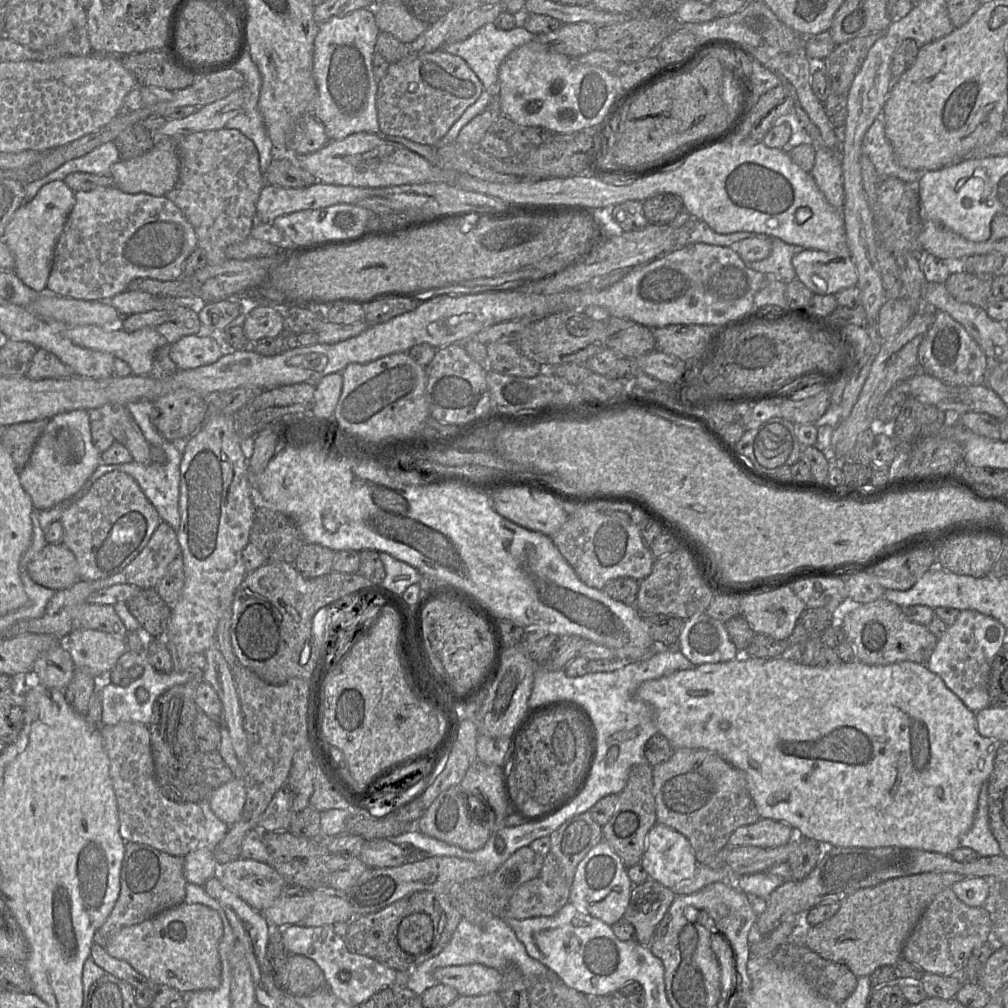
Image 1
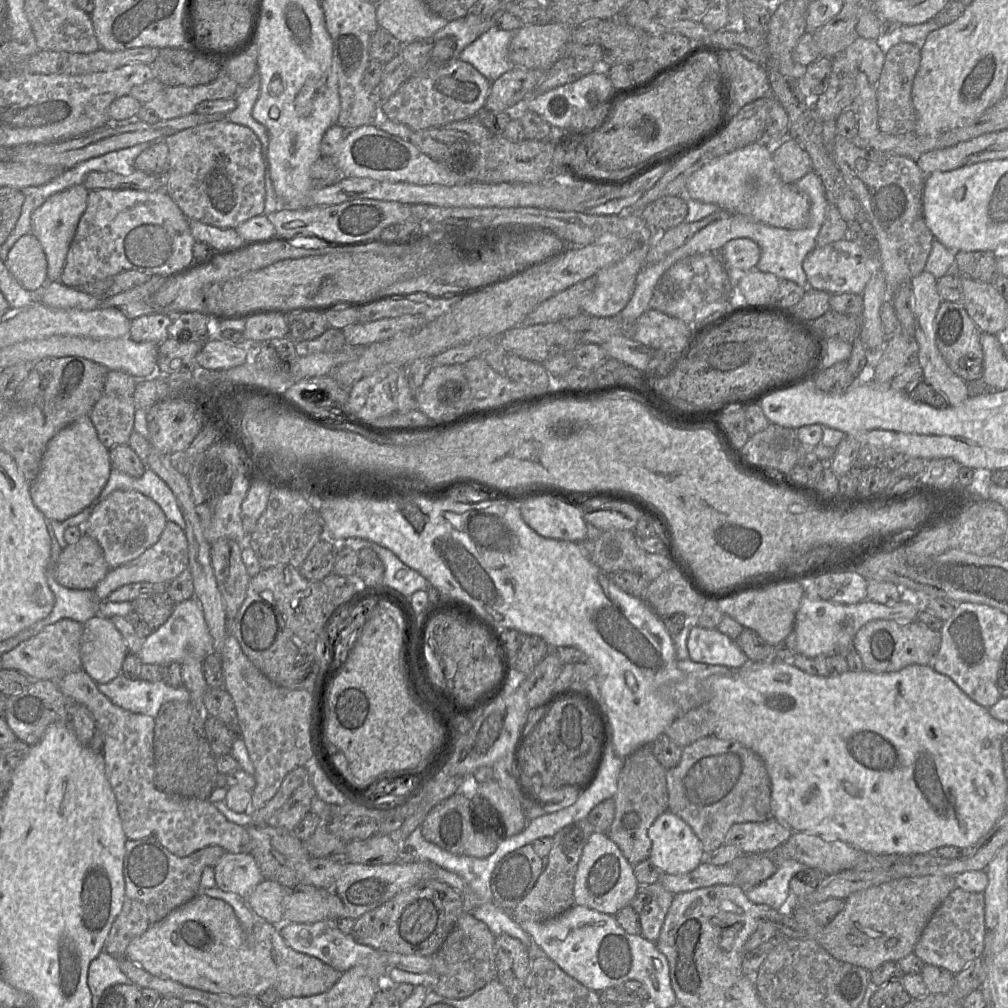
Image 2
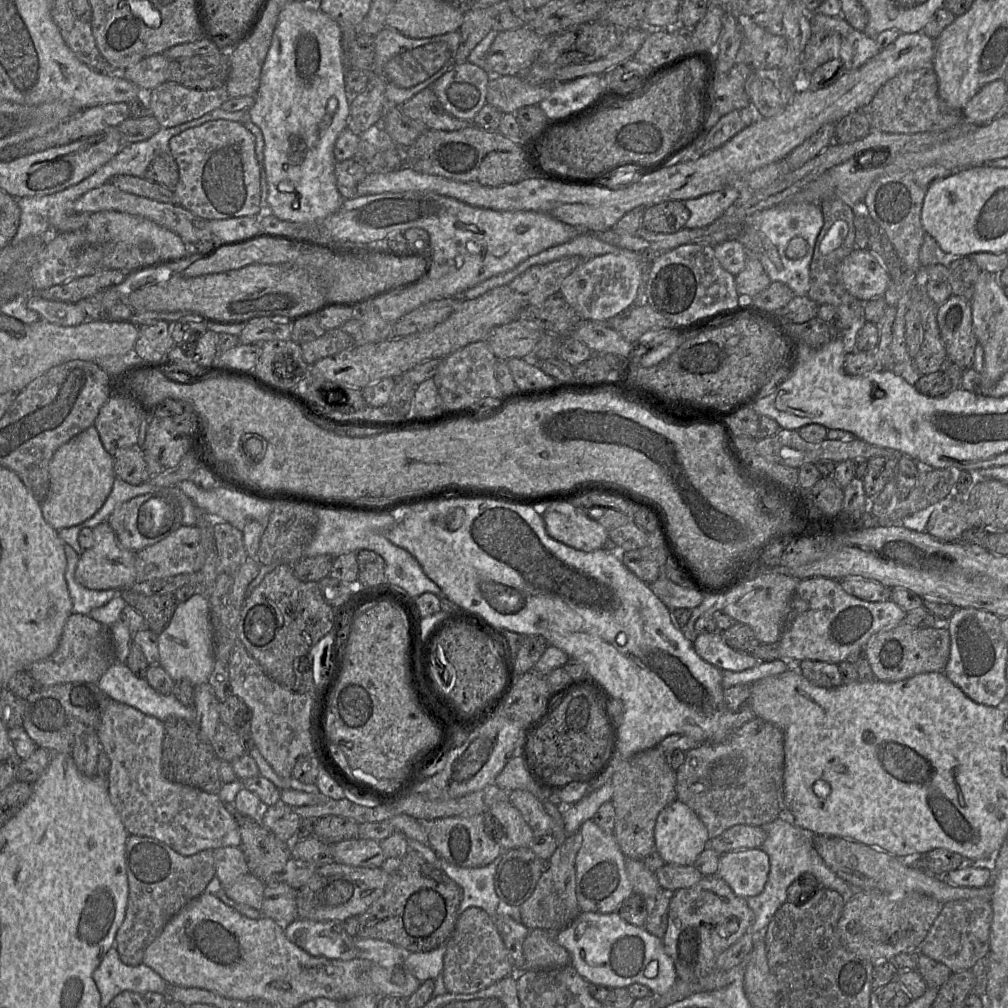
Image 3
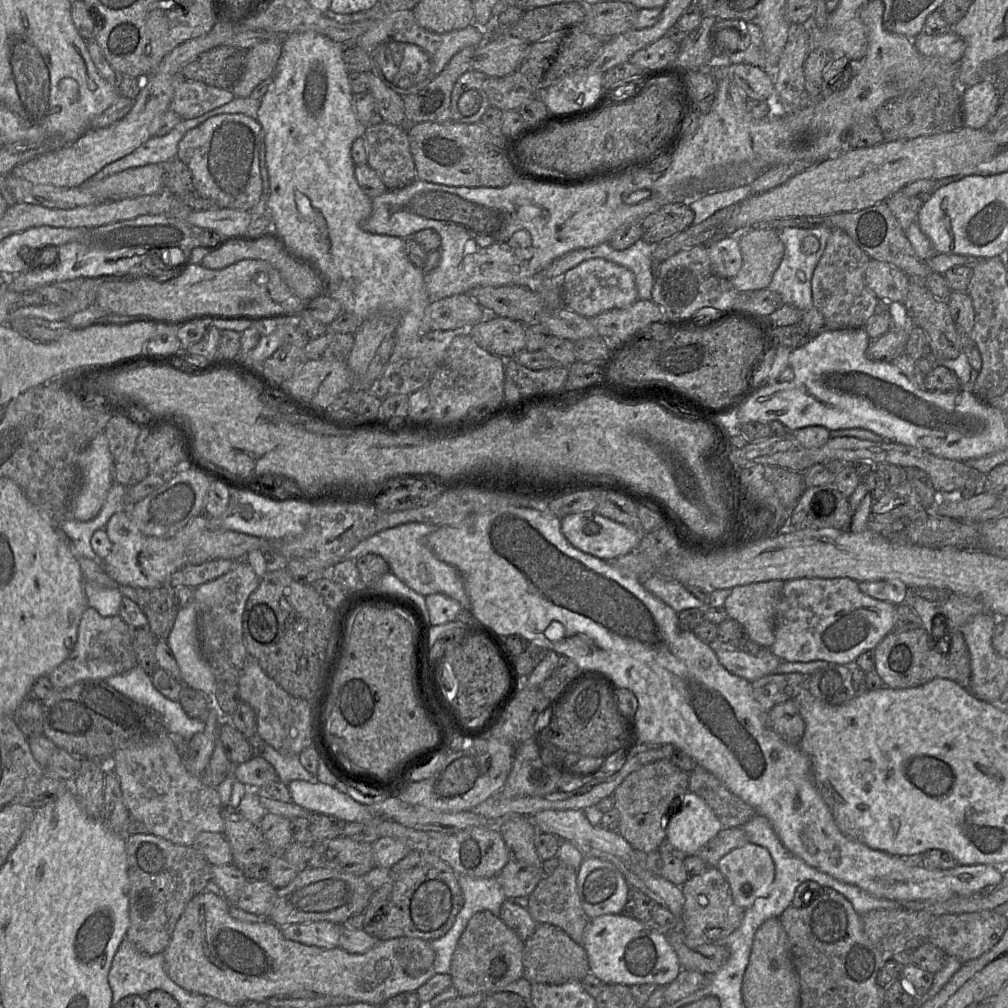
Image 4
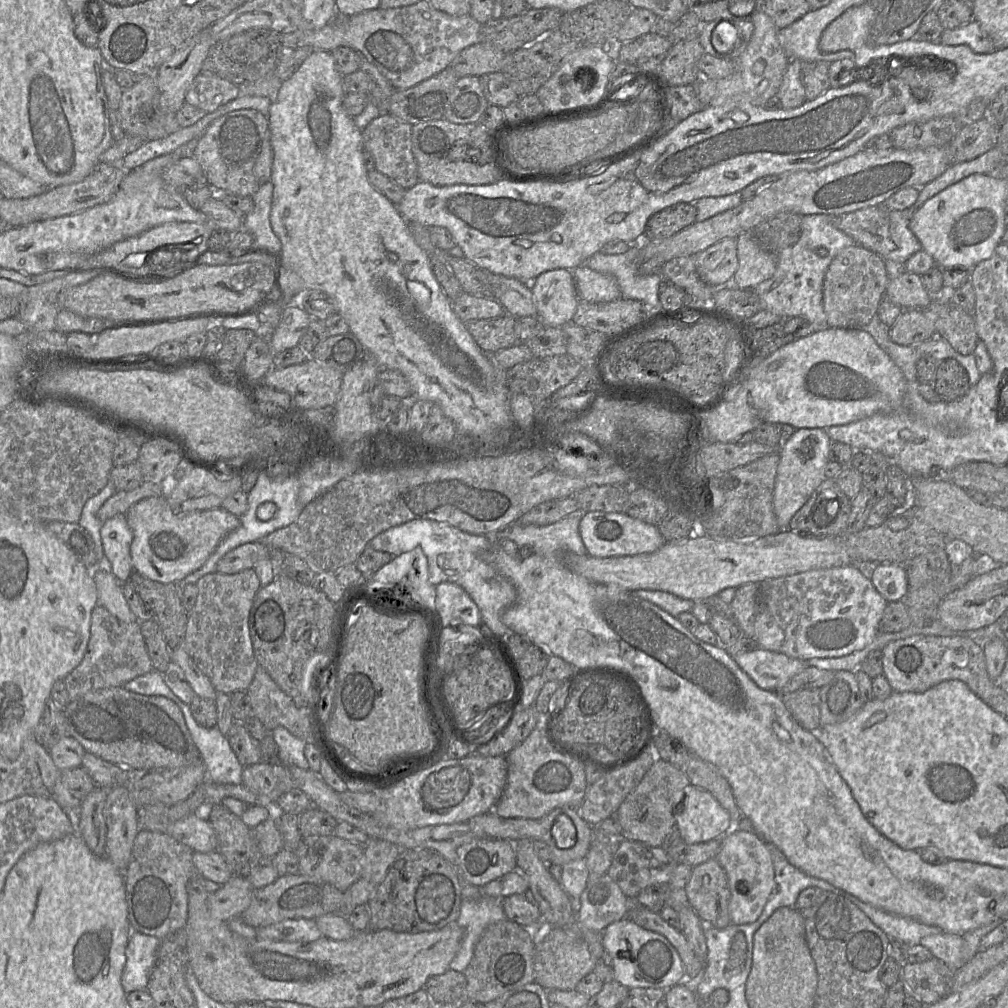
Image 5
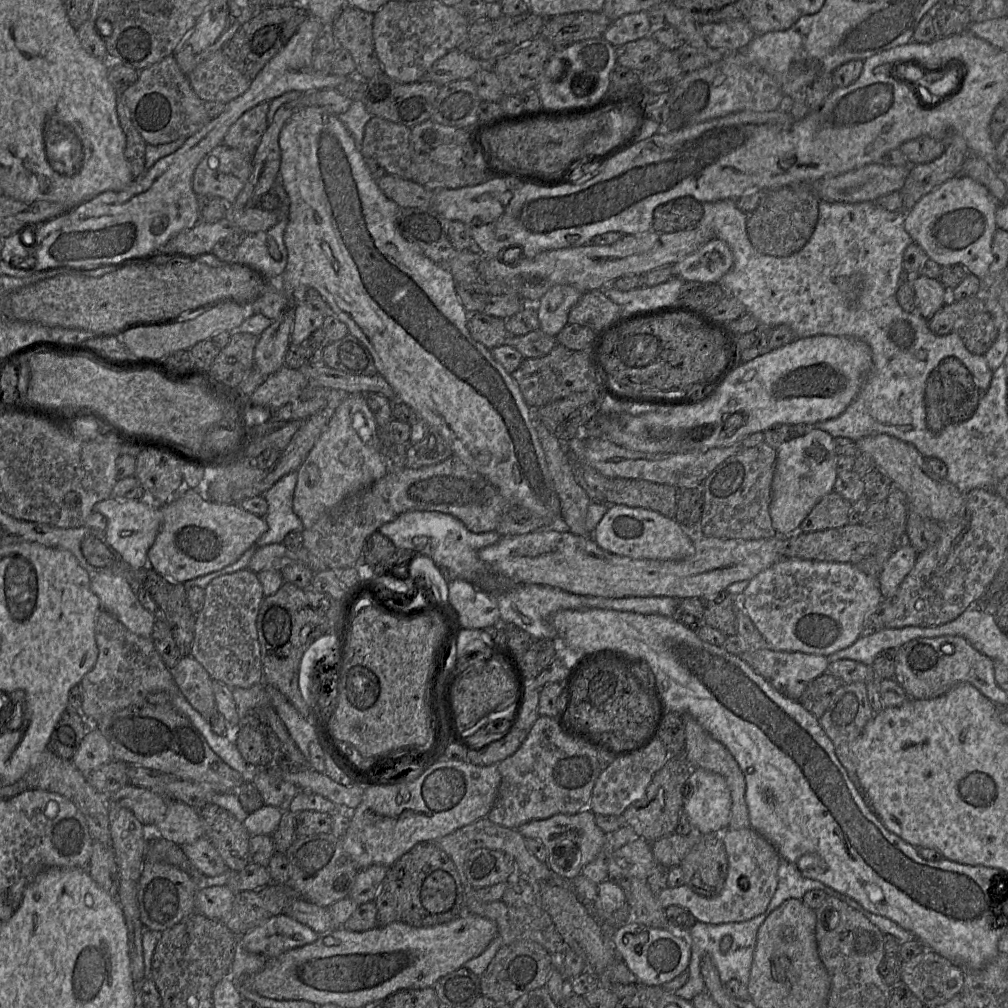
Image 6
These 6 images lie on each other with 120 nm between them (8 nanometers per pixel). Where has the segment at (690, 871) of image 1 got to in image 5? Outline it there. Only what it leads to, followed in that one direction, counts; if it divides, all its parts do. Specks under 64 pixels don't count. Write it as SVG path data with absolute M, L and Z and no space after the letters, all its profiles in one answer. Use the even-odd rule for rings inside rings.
M690 785L679 802L678 815L675 814L675 826L683 842L696 844L721 839L733 828L733 820L708 791Z

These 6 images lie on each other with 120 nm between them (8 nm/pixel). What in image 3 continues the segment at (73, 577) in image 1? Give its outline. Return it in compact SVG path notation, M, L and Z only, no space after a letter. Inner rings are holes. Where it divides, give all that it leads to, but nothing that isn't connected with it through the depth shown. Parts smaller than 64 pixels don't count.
M107 521L93 528L94 543L79 555L75 568L75 580L90 590L127 589L136 582L136 552L124 548Z

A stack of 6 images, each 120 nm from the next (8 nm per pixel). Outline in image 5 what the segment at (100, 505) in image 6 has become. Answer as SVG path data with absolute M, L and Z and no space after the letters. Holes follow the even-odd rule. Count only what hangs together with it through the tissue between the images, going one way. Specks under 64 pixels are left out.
M118 514L105 521L100 535L109 570L121 583L125 583L134 572L130 555L133 532L126 515Z

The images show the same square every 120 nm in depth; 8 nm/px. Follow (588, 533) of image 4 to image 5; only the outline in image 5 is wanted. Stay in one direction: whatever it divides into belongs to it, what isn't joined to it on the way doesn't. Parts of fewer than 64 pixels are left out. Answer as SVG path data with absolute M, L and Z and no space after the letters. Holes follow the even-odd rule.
M587 512L580 521L579 534L587 554L597 558L651 553L666 543L656 525L642 522L625 513Z

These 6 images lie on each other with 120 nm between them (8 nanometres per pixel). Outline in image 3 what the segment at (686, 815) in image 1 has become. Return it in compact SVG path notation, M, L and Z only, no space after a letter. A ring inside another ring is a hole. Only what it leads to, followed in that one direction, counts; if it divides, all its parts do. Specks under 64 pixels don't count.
M753 719L743 724L739 729L731 733L724 741L716 743L699 744L685 753L685 761L676 771L676 799L687 805L705 825L710 839L713 839L724 831L736 825L761 826L772 823L783 815L782 787L784 773L784 736L782 731L775 725Z

